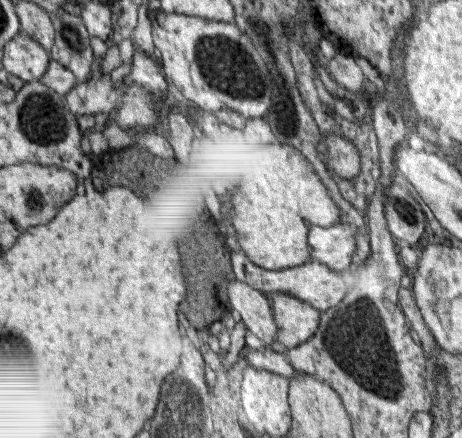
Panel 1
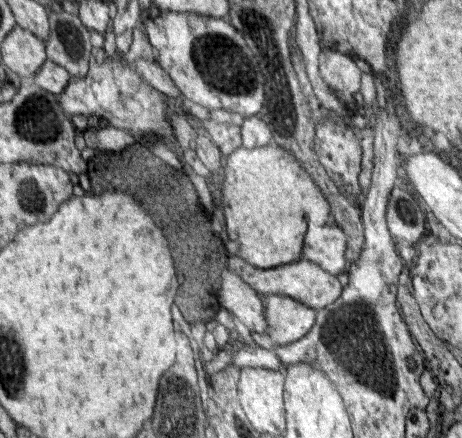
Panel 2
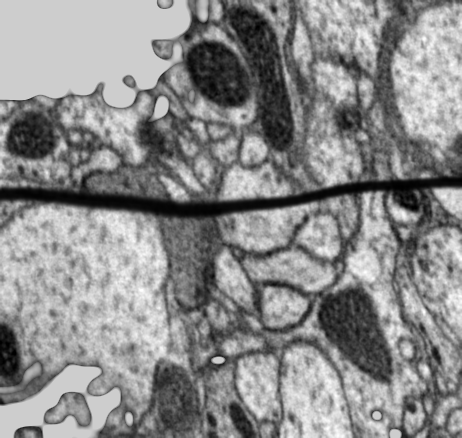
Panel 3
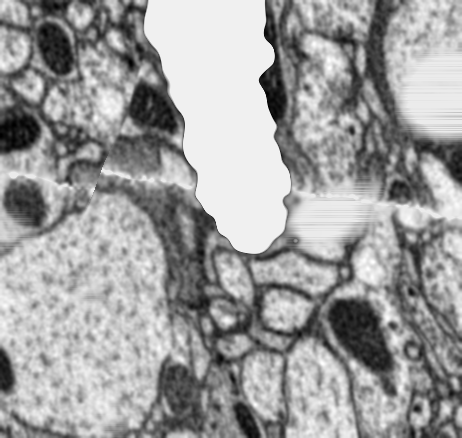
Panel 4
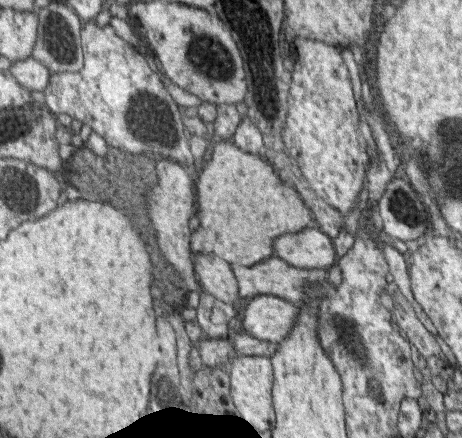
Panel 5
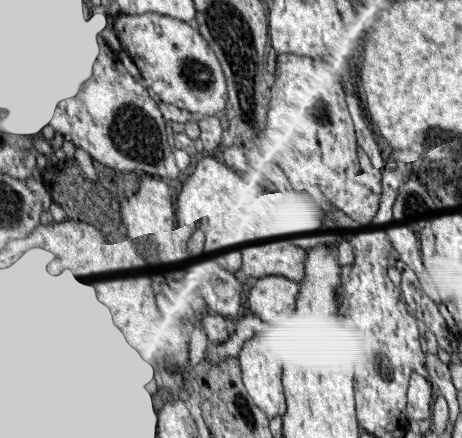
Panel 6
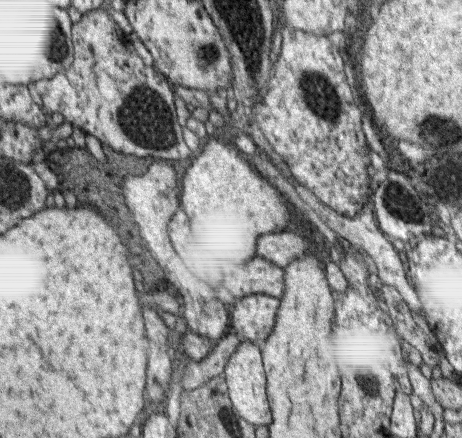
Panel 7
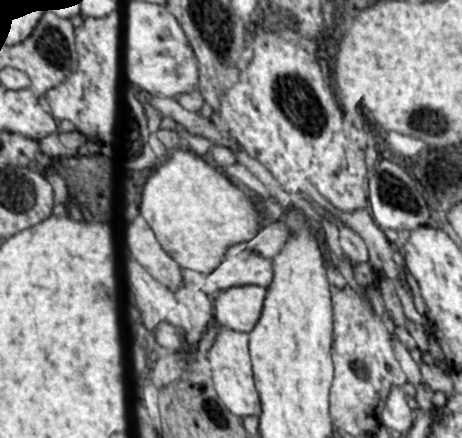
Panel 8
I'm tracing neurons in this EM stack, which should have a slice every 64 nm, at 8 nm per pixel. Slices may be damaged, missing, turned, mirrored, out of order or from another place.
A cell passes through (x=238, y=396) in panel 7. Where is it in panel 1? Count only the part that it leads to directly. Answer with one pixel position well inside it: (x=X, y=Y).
(x=264, y=396)

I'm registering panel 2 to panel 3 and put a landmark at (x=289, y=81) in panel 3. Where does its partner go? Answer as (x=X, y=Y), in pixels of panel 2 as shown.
(x=289, y=71)

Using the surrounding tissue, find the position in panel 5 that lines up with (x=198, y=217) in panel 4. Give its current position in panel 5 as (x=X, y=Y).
(x=190, y=226)

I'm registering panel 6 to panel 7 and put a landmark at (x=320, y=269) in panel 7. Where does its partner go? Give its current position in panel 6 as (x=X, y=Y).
(x=332, y=248)

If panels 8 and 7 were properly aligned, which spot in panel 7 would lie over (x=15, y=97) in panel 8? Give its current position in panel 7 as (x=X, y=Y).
(x=7, y=89)

